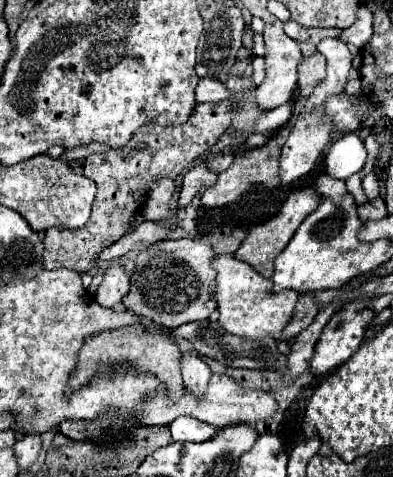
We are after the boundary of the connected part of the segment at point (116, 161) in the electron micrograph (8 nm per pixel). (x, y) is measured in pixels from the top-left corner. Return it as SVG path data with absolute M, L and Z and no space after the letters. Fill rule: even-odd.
M220 101L220 103L200 103L192 115L188 117L186 123L182 125L156 125L156 123L146 123L138 131L134 131L130 143L122 149L110 149L106 153L96 153L86 157L84 163L84 175L92 179L98 187L94 205L92 205L92 215L84 227L78 229L62 229L54 227L46 231L44 237L44 255L42 255L42 265L46 269L56 269L56 267L68 267L74 271L88 273L90 263L98 257L98 253L116 243L124 233L130 217L138 213L146 201L148 187L154 179L158 177L172 177L180 175L200 153L210 149L216 139L224 133L224 129L232 123L232 101ZM144 143L142 149L134 149L132 145Z

